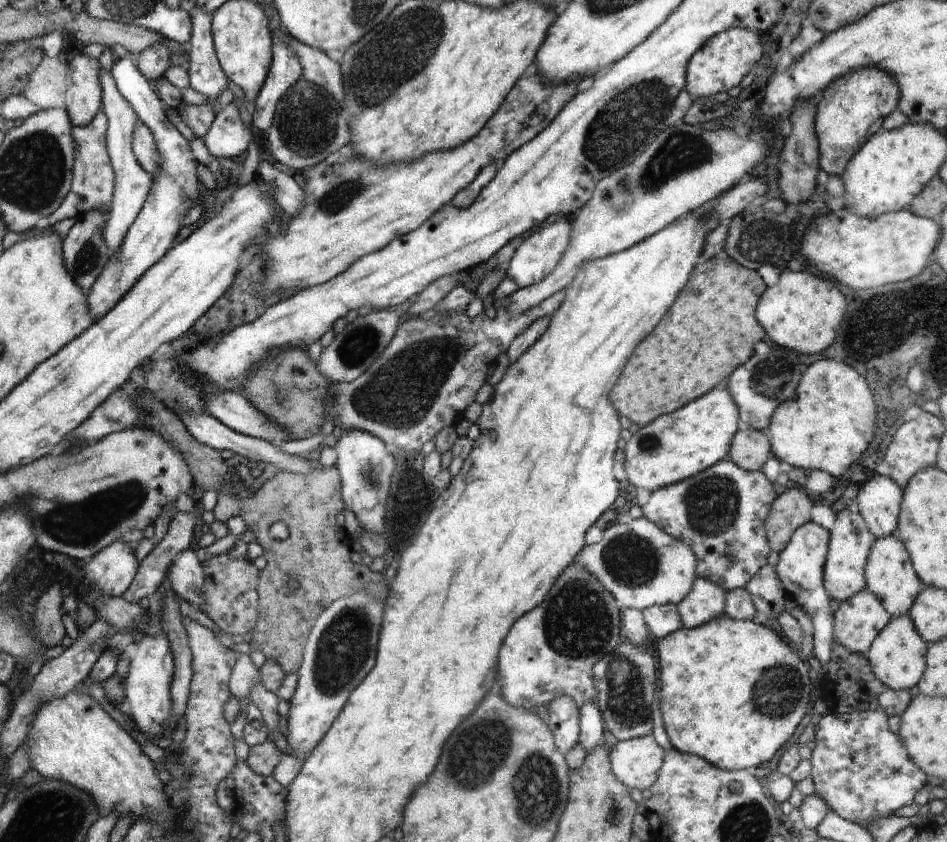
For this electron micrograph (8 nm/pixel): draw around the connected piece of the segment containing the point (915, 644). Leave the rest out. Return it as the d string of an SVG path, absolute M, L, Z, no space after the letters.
M909 615L892 617L873 640L867 654L872 672L888 689L914 688L926 668L927 645L917 633Z

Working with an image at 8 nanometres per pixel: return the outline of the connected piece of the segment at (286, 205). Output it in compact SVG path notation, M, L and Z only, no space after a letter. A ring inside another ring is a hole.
M260 161L256 175L256 178L260 178L267 185L271 185L275 202L289 216L293 217L300 210L303 201L303 190L297 176L288 175L286 169L267 161Z

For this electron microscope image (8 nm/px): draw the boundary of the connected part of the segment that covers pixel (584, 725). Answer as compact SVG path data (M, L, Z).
M594 701L579 708L579 731L579 743L586 754L608 742L601 712Z

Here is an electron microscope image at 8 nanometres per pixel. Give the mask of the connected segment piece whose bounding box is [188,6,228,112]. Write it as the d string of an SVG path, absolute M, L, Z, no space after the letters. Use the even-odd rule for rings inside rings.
M196 6L190 14L192 36L188 44L189 86L196 92L208 96L207 103L216 106L218 112L220 105L216 104L216 98L227 87L228 78L217 59L211 29L211 14Z

